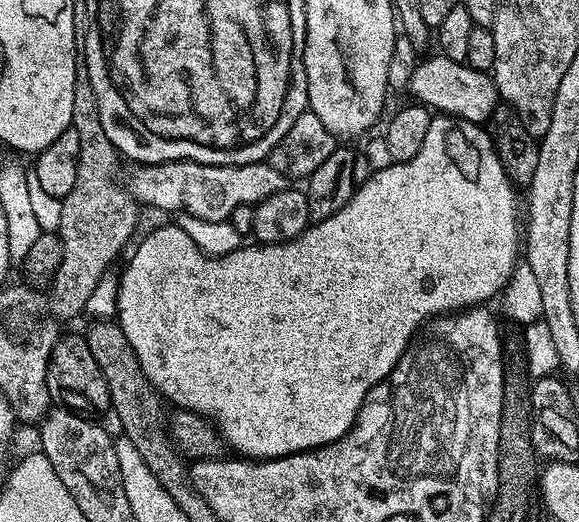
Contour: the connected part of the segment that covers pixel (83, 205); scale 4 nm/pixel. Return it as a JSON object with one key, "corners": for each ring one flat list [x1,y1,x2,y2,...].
{"corners":[[78,26,74,32,74,105,71,129,78,135,78,178,61,199,62,215,59,236,63,244,62,262,52,283,50,301,58,320,80,316,96,284,111,269,110,264,133,236,138,224,139,203,119,176,122,158,102,127,101,103,98,92,90,84,86,68,86,29]]}

